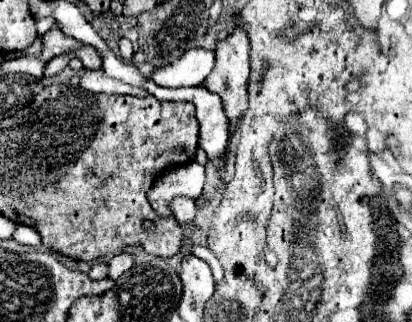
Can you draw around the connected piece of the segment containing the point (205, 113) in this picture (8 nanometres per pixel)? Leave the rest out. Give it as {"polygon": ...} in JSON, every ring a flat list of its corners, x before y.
{"polygon":[[146,80,142,84,142,88,146,88,152,96,156,96,158,100,170,100,170,102,192,102,196,106,196,118,200,122,200,138,198,144,200,148,206,150,208,160,214,164,220,180,226,178,228,172,228,162,226,162,226,152,228,152,228,144,230,144,230,120,224,112,224,104,220,100,220,96,216,96,214,92,208,92,204,86,186,86,186,88,160,88,158,84,154,84,152,80]]}

